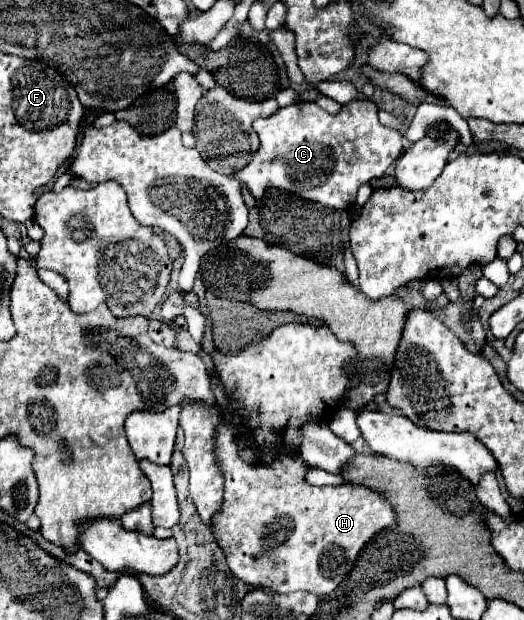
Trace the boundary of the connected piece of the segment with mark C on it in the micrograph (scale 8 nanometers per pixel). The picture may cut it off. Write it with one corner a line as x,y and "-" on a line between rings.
298,100
286,108
278,108
278,112
268,118
254,120
254,130
260,138
260,148
252,162
232,178
246,186
256,200
262,200
268,188
280,188
328,208
348,210
356,202
358,188
372,178
380,178
404,150
404,136
378,122
378,108
370,100
352,100
338,114
328,114
316,102

